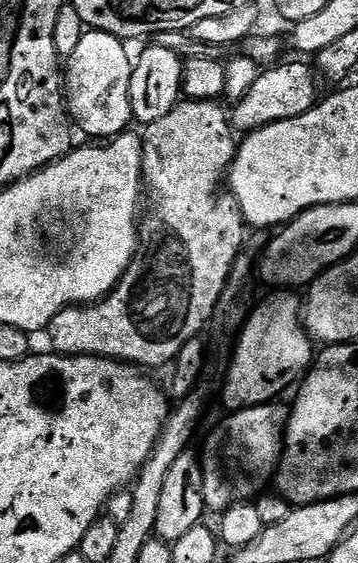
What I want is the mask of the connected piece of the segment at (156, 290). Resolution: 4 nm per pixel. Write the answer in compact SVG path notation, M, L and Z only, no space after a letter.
M179 101L177 106L145 127L142 139L142 181L150 186L154 210L143 217L134 259L122 279L105 298L90 304L67 306L50 321L48 335L55 354L95 354L135 368L173 363L186 341L197 338L213 319L214 309L229 283L238 255L243 253L248 223L233 194L224 192L234 153L238 151L231 115L221 101Z

